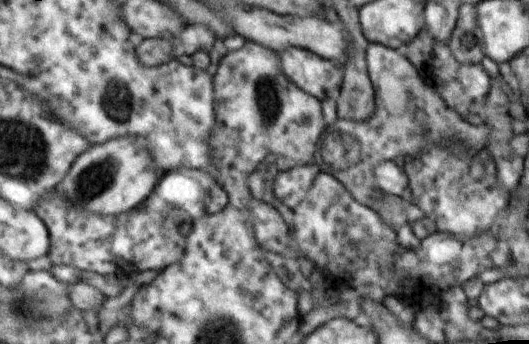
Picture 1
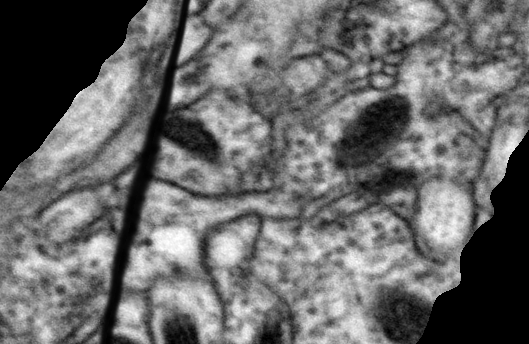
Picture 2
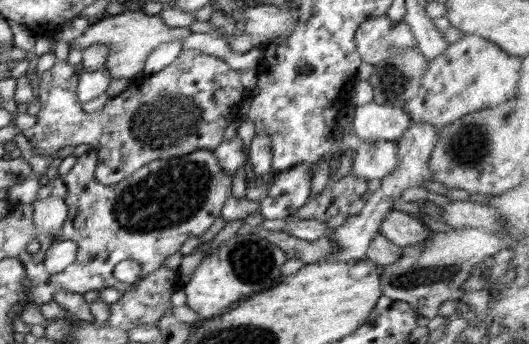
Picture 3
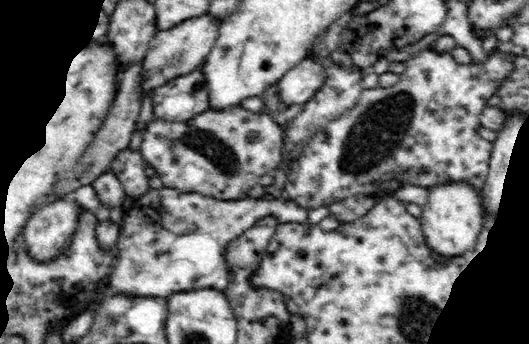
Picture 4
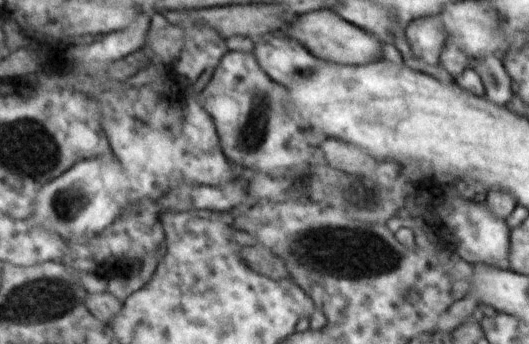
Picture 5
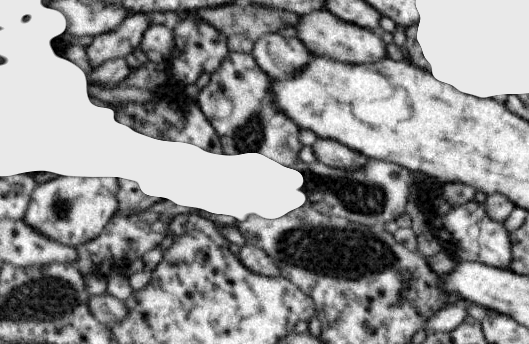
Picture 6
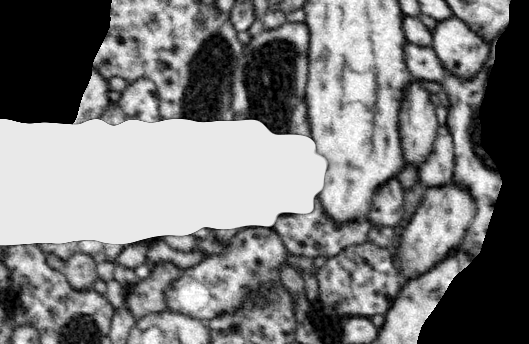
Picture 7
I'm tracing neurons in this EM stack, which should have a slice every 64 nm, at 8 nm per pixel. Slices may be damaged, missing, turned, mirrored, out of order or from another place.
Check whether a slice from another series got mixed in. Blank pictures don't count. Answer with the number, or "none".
3

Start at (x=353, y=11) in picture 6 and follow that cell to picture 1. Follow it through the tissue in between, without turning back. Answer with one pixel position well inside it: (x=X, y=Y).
(x=396, y=20)

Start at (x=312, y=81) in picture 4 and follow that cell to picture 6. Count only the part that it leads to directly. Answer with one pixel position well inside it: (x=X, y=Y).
(x=329, y=153)

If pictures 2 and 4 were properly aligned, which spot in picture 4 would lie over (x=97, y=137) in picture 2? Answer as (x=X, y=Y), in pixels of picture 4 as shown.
(x=76, y=140)

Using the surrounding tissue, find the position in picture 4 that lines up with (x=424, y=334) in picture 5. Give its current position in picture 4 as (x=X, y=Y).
(x=483, y=109)

